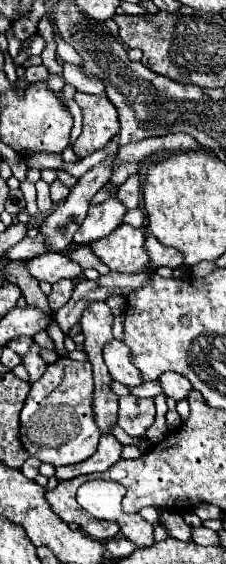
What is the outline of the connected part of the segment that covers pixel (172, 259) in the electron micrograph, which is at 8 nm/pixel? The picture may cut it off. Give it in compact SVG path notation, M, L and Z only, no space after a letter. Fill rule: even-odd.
M148 234L146 238L146 252L150 256L150 266L170 266L170 268L178 268L184 264L184 260L180 258L178 250L172 250L164 244L158 242L158 238L154 234Z

